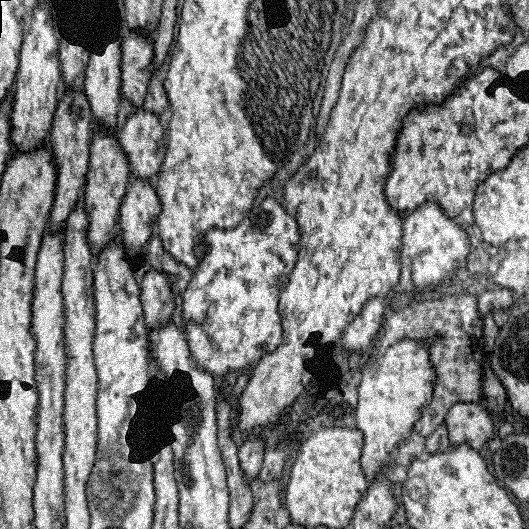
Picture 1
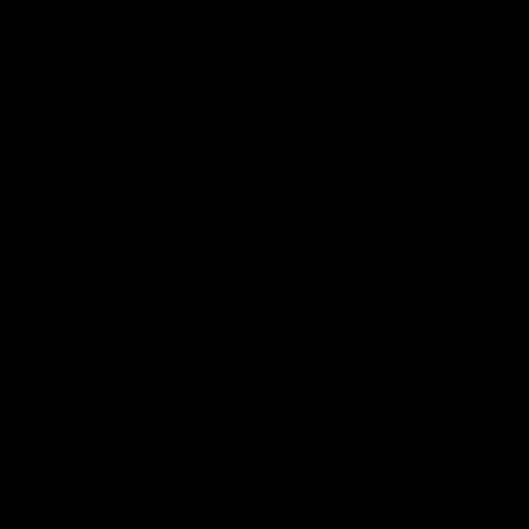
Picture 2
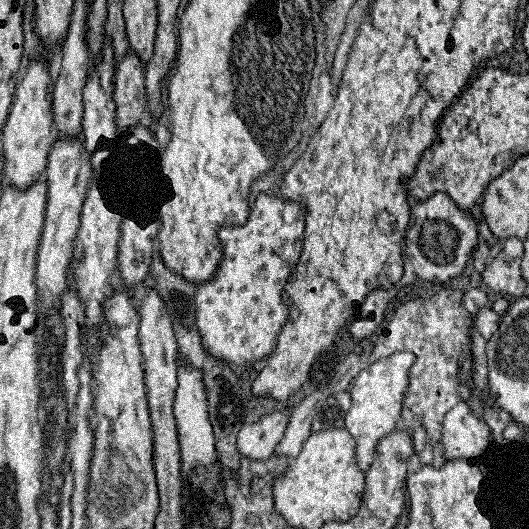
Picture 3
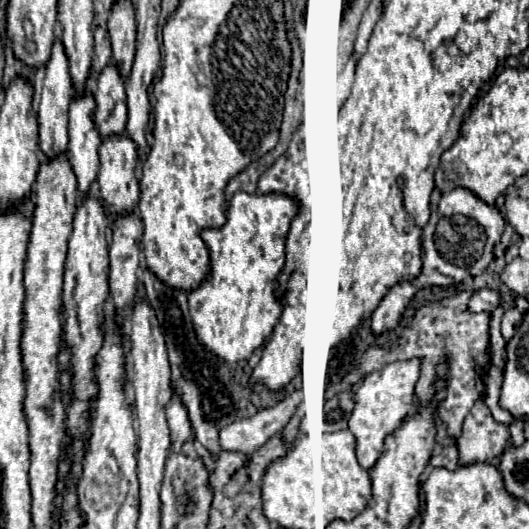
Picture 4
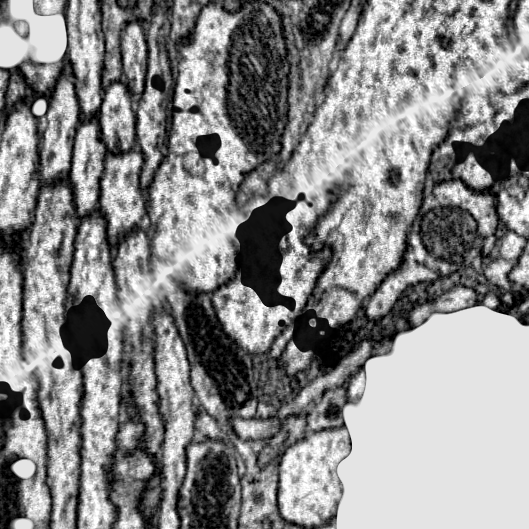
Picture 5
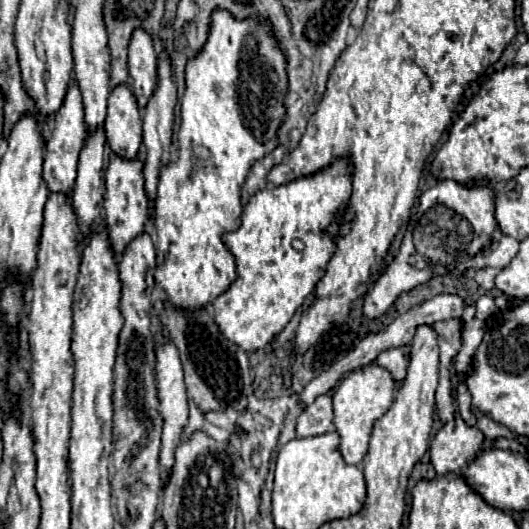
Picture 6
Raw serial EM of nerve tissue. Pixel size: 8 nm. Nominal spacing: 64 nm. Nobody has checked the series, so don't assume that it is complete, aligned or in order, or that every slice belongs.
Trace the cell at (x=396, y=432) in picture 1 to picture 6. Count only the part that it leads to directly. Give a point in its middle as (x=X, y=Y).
(x=366, y=394)

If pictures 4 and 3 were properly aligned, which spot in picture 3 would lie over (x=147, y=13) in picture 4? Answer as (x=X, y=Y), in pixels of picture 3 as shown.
(x=166, y=13)

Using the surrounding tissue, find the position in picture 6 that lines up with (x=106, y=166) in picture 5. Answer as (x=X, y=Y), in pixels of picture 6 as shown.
(x=113, y=161)

